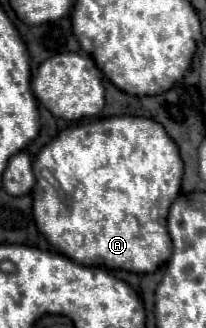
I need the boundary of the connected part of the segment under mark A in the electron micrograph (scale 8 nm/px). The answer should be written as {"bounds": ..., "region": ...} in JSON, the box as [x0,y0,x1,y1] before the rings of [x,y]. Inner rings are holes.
{"bounds":[32,115,184,273],"region":[[[120,115],[68,127],[60,131],[52,143],[44,145],[34,159],[36,187],[32,211],[36,227],[62,255],[82,265],[152,273],[172,255],[172,243],[166,231],[166,215],[168,207],[180,193],[182,169],[184,167],[176,143],[154,119]],[[46,171],[54,175],[54,179],[60,183],[60,189],[54,189],[46,181]]]}

